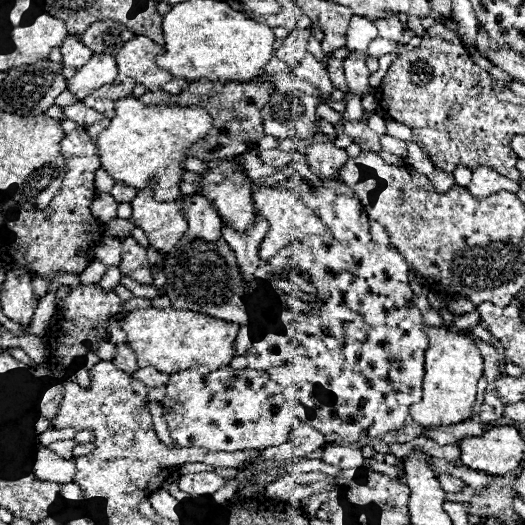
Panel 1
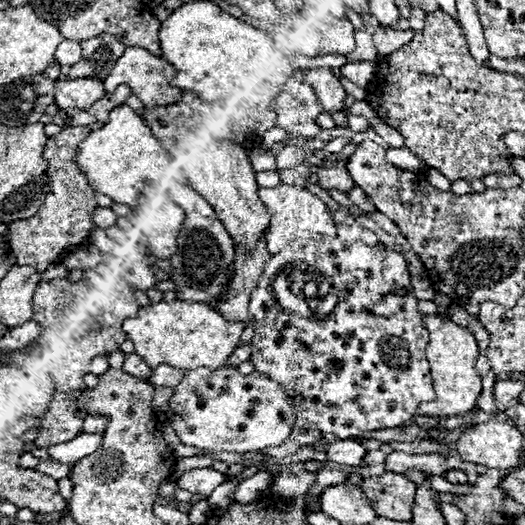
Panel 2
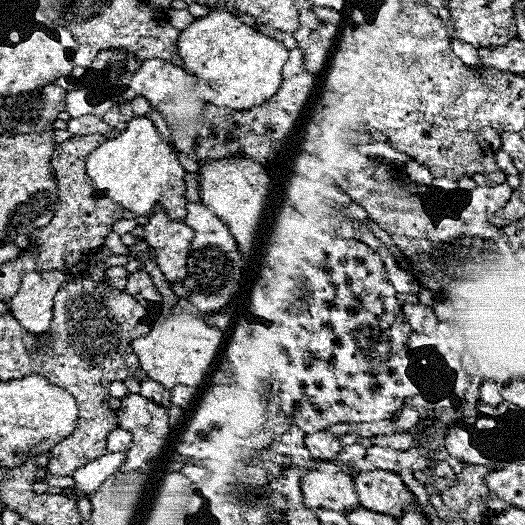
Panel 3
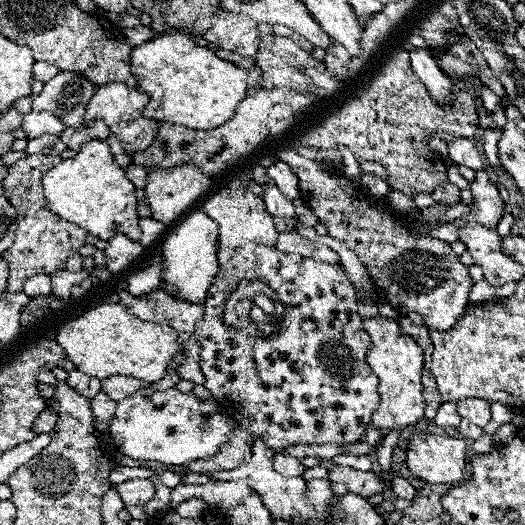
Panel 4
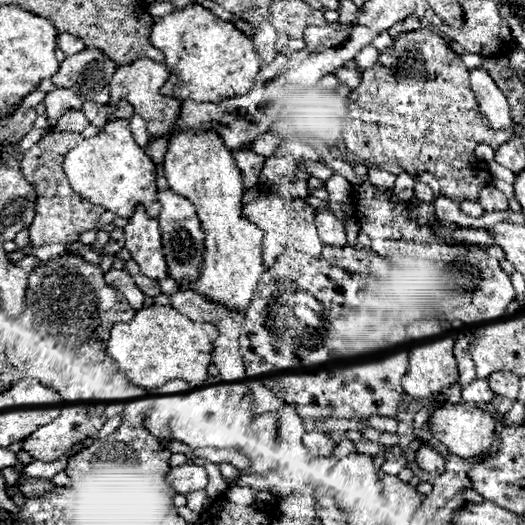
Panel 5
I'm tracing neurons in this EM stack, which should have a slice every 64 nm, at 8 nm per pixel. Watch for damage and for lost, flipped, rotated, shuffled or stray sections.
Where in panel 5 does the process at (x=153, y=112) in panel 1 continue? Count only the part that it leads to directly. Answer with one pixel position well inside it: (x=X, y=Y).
(x=113, y=170)

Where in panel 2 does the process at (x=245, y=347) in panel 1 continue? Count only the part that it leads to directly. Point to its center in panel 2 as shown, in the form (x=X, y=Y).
(x=242, y=353)

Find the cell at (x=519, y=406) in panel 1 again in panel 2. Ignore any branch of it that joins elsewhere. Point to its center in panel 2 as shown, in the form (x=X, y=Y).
(x=521, y=413)

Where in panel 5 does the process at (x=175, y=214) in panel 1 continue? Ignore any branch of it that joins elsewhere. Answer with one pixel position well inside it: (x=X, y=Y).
(x=143, y=234)

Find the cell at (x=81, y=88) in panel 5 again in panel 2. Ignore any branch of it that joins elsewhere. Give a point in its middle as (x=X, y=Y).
(x=100, y=54)

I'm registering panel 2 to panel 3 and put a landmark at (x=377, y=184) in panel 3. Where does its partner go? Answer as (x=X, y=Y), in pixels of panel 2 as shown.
(x=400, y=193)

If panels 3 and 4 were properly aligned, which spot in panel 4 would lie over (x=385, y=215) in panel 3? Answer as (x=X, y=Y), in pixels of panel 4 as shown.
(x=349, y=230)

